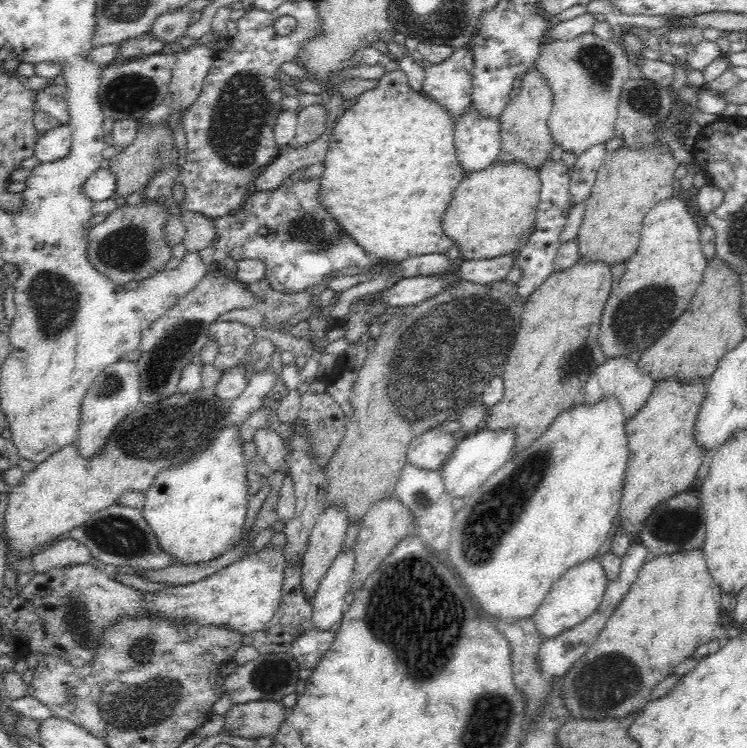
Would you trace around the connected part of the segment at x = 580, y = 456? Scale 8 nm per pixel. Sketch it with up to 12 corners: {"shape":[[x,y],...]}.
{"shape":[[613,396],[576,404],[455,513],[486,618],[534,615],[619,515]]}

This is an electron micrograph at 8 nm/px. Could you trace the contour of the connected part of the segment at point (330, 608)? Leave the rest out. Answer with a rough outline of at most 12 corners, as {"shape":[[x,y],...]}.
{"shape":[[342,548],[312,600],[314,627],[339,629],[355,565]]}

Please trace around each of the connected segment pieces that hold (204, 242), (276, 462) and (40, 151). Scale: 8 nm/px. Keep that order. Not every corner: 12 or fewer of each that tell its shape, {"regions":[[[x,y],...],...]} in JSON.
{"regions":[[[183,211],[186,251],[199,252],[215,240],[212,218]],[[259,428],[253,443],[270,472],[286,476],[289,450],[280,433]],[[60,124],[39,135],[34,155],[55,162],[67,156],[71,129]]]}

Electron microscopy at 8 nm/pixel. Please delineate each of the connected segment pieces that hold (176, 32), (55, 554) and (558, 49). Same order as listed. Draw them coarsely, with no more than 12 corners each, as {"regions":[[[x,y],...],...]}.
{"regions":[[[187,5],[158,16],[146,33],[172,44],[197,15]],[[69,537],[31,555],[33,570],[87,564],[90,549]],[[588,30],[546,40],[554,143],[580,155],[614,137],[631,64]]]}

